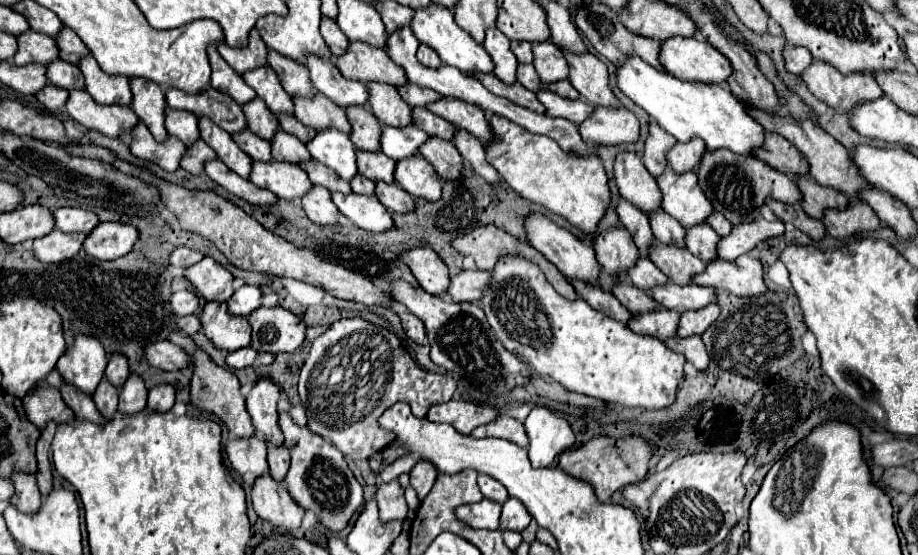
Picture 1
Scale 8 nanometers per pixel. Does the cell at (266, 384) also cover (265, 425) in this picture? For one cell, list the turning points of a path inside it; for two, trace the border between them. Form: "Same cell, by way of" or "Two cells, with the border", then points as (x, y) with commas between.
Same cell, by way of (255, 394), (261, 422)

